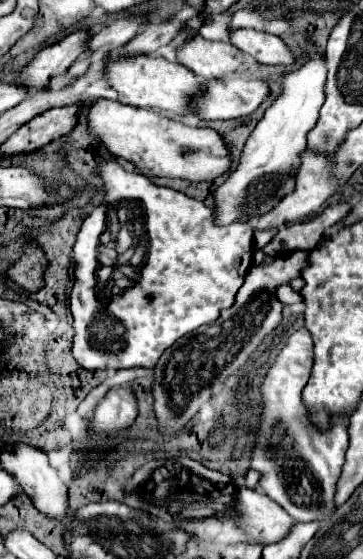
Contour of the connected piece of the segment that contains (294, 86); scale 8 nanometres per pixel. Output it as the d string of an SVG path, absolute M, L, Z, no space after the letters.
M309 36L301 38L299 44L303 48L303 66L283 76L279 98L265 110L263 118L257 122L255 130L245 142L237 168L215 190L215 210L221 224L263 214L265 210L271 210L275 206L277 198L283 198L293 190L293 172L297 166L297 158L299 152L307 146L307 132L317 124L319 110L325 102L327 80L325 54Z

